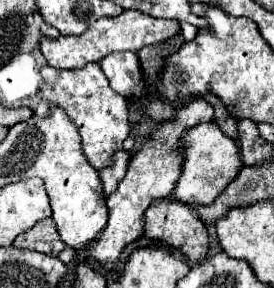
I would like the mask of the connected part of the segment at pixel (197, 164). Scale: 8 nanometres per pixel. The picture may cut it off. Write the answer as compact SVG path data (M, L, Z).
M203 123L193 127L181 139L181 147L185 147L183 149L185 161L183 161L183 173L175 187L175 199L189 205L209 205L219 193L225 191L225 187L239 175L243 167L237 141L227 137L215 123Z

